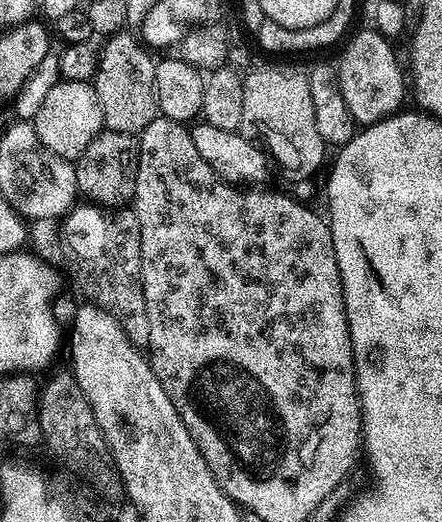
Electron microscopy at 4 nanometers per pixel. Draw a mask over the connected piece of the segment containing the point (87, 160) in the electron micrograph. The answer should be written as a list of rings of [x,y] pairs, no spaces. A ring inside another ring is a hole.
[[[106,129],[98,133],[78,156],[74,165],[79,194],[87,202],[108,209],[126,207],[133,202],[138,170],[138,141],[131,134]]]

